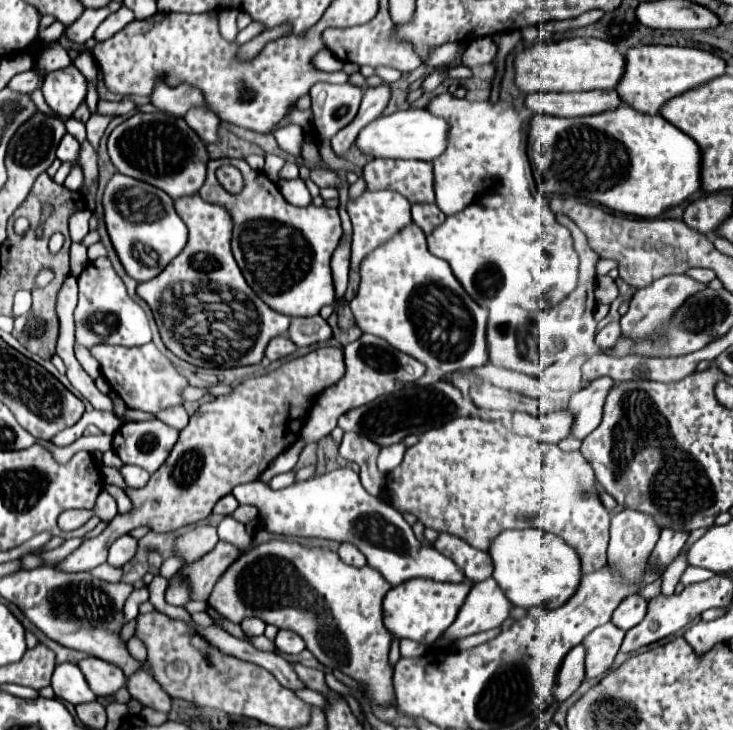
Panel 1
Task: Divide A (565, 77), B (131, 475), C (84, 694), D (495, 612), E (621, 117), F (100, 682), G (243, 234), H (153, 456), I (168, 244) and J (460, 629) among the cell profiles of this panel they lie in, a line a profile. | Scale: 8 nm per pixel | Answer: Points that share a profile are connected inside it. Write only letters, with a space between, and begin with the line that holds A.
A
B
C
D J
E
F
G
H
I

